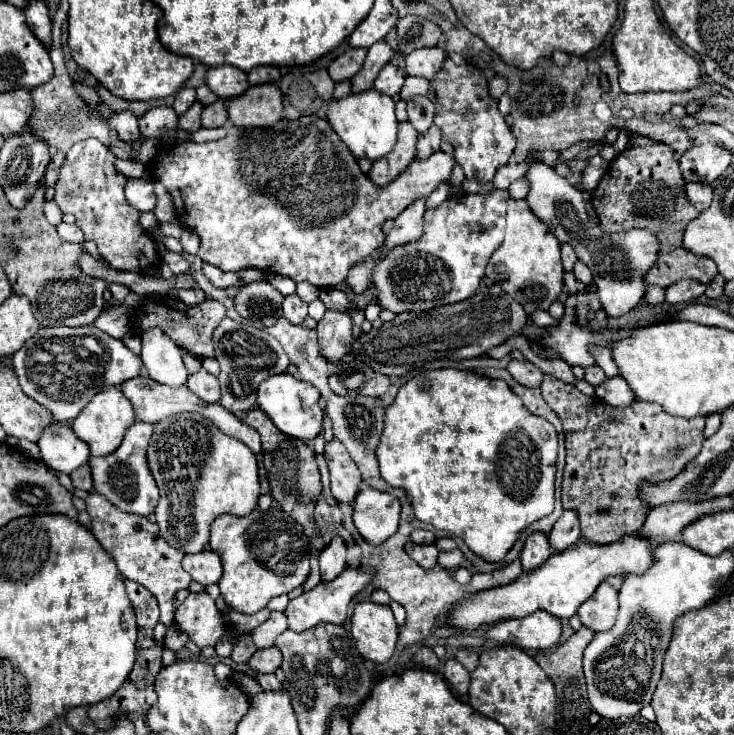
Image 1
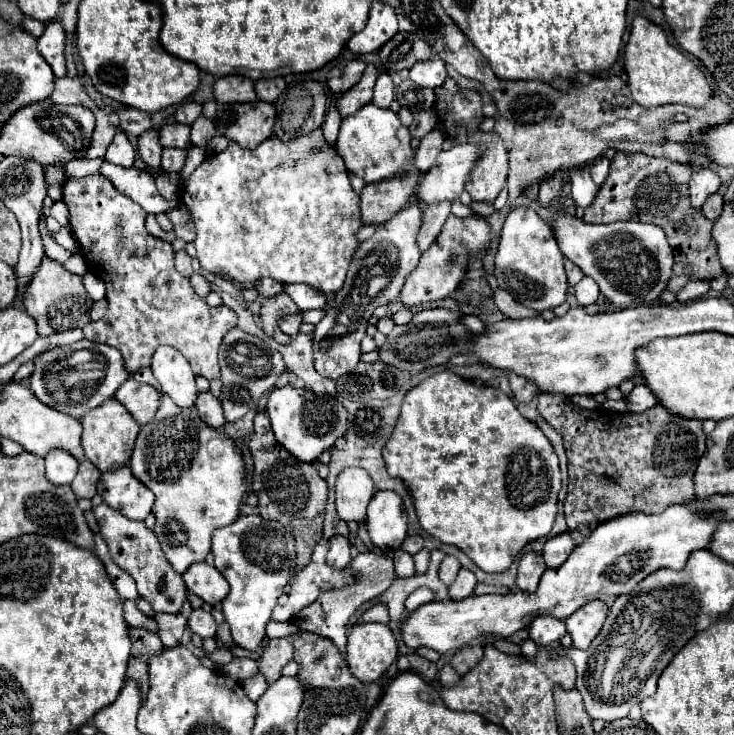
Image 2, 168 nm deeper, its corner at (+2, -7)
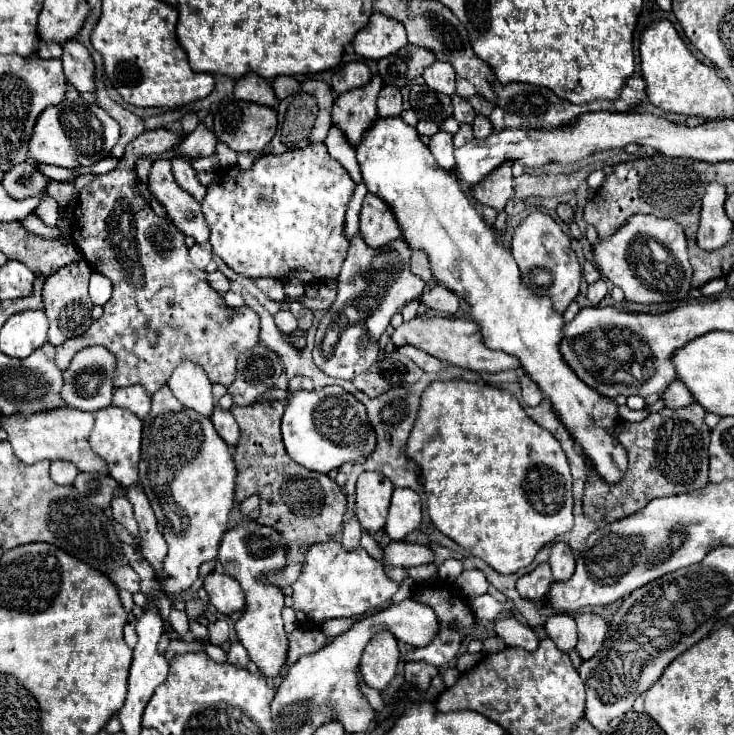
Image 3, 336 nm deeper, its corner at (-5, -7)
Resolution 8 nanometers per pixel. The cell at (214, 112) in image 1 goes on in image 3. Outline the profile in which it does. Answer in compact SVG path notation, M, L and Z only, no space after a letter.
M199 123L199 127L191 135L183 137L183 141L177 147L177 155L187 161L197 157L209 157L215 153L215 145L217 145L215 135L207 131L203 123Z

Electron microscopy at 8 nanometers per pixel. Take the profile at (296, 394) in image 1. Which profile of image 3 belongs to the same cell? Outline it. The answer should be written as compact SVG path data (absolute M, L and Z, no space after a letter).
M339 385L325 387L321 393L317 393L317 391L289 393L281 431L283 431L285 451L289 453L289 457L295 463L299 463L311 471L317 471L317 473L329 473L333 469L339 469L345 463L361 463L377 447L377 435L373 433L373 425L369 425L365 405L355 395L351 395L349 391L345 391Z

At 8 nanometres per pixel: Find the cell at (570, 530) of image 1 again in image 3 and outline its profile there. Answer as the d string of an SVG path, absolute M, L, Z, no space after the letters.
M555 543L551 547L551 573L555 581L567 581L575 571L575 555L565 543Z

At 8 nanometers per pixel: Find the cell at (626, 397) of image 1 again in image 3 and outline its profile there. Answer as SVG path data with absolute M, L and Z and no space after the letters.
M675 381L671 389L661 395L661 399L667 403L667 407L689 407L691 403L695 403L693 395L689 395L689 391L681 381Z

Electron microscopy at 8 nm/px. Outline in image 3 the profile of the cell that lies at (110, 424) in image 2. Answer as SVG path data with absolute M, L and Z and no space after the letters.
M111 405L95 413L95 427L89 437L91 447L95 449L97 455L105 457L111 477L123 487L137 483L137 465L141 457L141 431L143 431L141 419L137 419L137 415L129 413L127 409Z

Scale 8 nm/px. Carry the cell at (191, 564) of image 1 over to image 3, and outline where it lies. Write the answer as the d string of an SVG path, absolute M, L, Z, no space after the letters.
M209 573L203 587L209 593L211 605L223 615L233 615L245 607L245 593L229 575Z

